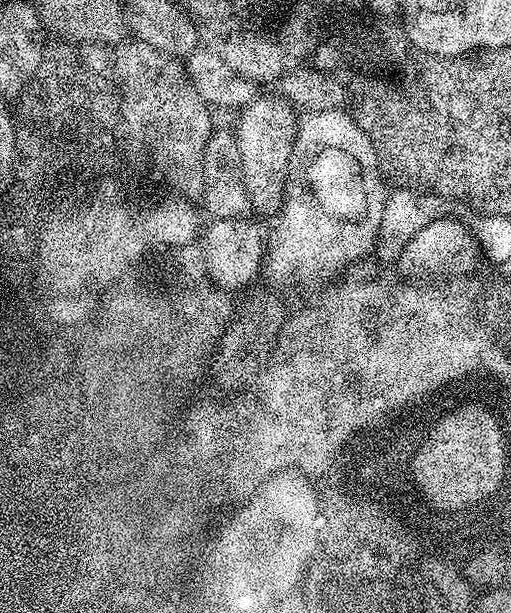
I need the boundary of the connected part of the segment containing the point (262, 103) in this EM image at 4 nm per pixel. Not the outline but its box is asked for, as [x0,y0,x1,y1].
[233,93,299,217]

